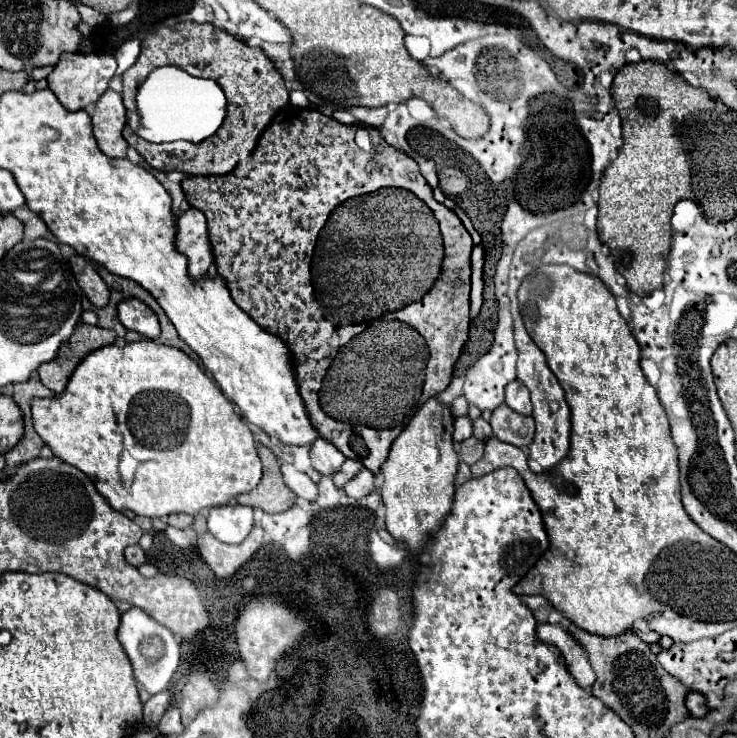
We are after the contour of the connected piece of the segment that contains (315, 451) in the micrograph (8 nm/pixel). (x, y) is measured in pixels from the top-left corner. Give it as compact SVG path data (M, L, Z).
M317 438L311 444L311 464L319 474L333 476L343 462L345 462L345 456L329 440Z

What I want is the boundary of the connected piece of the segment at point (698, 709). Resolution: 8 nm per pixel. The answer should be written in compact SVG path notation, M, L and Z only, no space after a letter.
M691 692L687 696L687 708L693 716L697 718L703 718L707 714L707 702L705 702L705 696L699 694L699 692Z

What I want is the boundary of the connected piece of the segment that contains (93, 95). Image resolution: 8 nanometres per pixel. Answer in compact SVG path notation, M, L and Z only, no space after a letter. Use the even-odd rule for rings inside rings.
M63 54L55 64L53 72L47 76L49 90L67 110L81 110L89 104L95 104L99 96L107 90L109 80L117 70L117 62L111 54Z

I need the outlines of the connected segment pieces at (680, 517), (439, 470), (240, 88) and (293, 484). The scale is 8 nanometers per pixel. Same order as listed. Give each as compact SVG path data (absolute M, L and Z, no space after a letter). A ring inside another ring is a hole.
M539 266L537 270L533 270L521 282L517 298L519 298L519 310L521 310L521 316L523 316L523 322L525 322L525 328L527 328L529 336L533 332L533 336L531 336L533 342L545 354L549 368L553 370L553 374L561 382L561 388L565 390L565 398L567 398L567 404L571 408L571 450L569 450L569 454L567 454L565 460L561 460L555 468L551 468L551 472L533 474L529 470L529 466L525 466L525 454L519 448L515 448L511 444L505 444L505 442L497 440L493 436L493 438L489 438L485 442L485 454L483 454L483 458L479 462L475 462L471 466L471 472L473 472L473 476L483 476L483 474L493 472L495 468L513 466L523 476L527 488L531 490L533 500L537 502L537 506L541 510L541 516L543 516L543 522L545 522L545 530L549 534L551 546L541 556L541 560L525 574L525 578L521 578L519 584L513 588L515 594L519 594L519 596L523 596L523 594L541 594L541 596L545 596L551 602L551 606L555 610L559 610L563 616L567 616L579 628L583 628L583 630L587 630L591 634L597 634L597 636L619 636L619 634L629 632L633 628L635 620L649 620L651 616L655 616L655 614L659 614L659 612L663 612L667 608L667 606L663 606L663 602L655 602L655 598L651 598L651 594L647 594L647 586L645 586L647 574L651 574L651 566L655 566L655 558L659 558L659 554L663 554L663 550L671 550L671 546L683 546L685 542L691 542L691 546L699 546L699 542L703 542L703 546L707 546L707 542L711 542L711 536L705 534L689 518L689 514L685 512L685 508L681 504L679 460L677 460L677 448L673 446L673 438L671 438L671 430L669 430L669 420L667 420L667 414L665 414L665 410L663 410L663 406L661 406L661 402L657 398L655 388L647 382L645 374L641 372L641 366L639 366L639 360L641 360L639 344L631 336L625 318L617 312L613 292L597 276L589 276L589 274L577 272L571 266Z
M429 398L415 412L415 416L405 426L405 430L395 438L395 442L389 450L389 456L381 466L381 472L383 472L381 494L383 494L383 504L387 508L387 530L393 534L395 540L405 542L409 546L411 554L415 554L423 548L423 544L433 536L435 530L439 530L443 518L449 514L453 494L455 494L455 474L457 474L457 464L459 464L457 452L453 448L453 438L455 438L455 442L463 442L463 440L471 438L471 434L473 434L473 424L467 416L455 418L455 434L453 434L451 408L435 398Z
M181 22L173 28L159 28L153 34L147 34L141 44L141 54L137 62L121 78L123 78L123 104L127 108L127 124L123 130L123 138L129 142L129 146L137 148L137 152L153 168L163 172L179 170L189 176L211 176L211 174L231 172L239 164L241 156L251 154L259 136L271 124L277 110L287 106L289 102L289 92L285 88L285 82L277 72L277 68L273 66L273 62L263 54L263 50L247 46L243 40L215 28L213 24ZM167 64L179 66L195 76L215 78L223 86L223 90L227 90L227 98L231 106L215 138L209 138L207 142L195 146L189 142L149 144L143 142L143 138L135 136L135 126L139 124L139 118L135 118L135 100L133 100L135 90L139 82L143 82L143 78L147 78L147 74L153 68Z
M283 464L281 466L281 472L283 472L283 480L285 484L299 496L299 498L305 498L305 500L315 500L317 498L317 484L303 472L299 472L293 464Z

